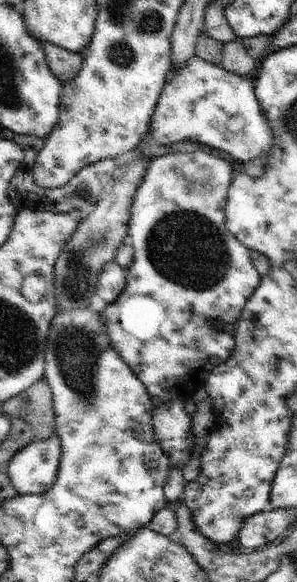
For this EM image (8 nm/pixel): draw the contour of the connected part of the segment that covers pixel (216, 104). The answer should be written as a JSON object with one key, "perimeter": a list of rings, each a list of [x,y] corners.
{"perimeter":[[[198,56],[190,58],[176,72],[171,70],[152,113],[148,136],[160,146],[196,142],[228,152],[240,163],[267,156],[274,144],[270,124],[254,94],[254,80],[238,76]]]}

